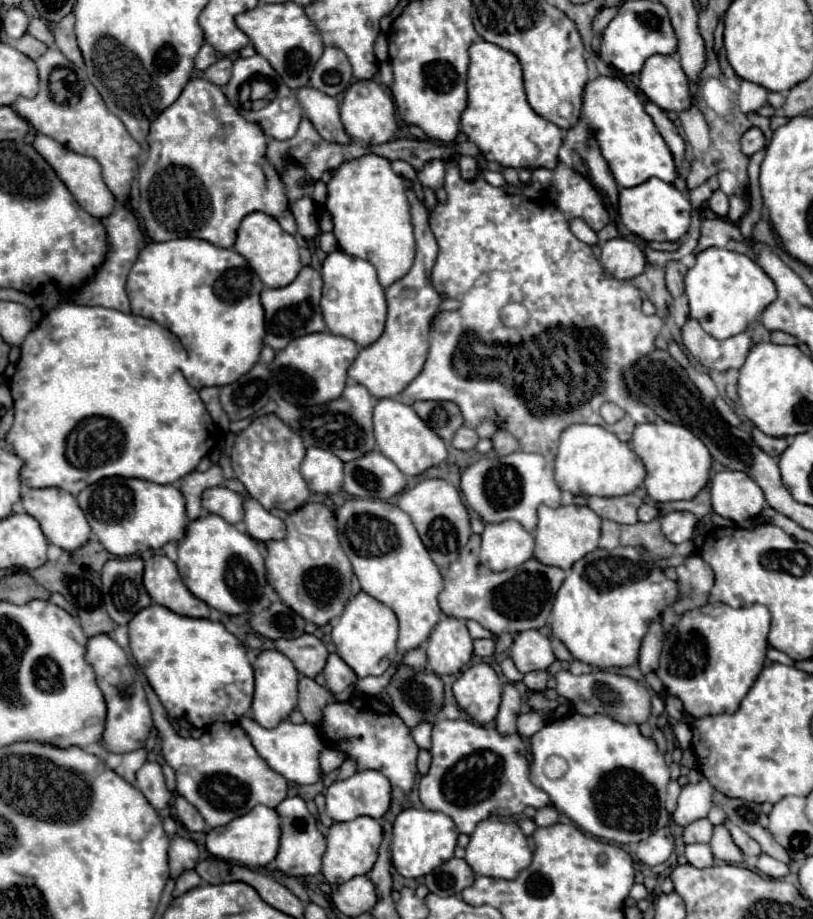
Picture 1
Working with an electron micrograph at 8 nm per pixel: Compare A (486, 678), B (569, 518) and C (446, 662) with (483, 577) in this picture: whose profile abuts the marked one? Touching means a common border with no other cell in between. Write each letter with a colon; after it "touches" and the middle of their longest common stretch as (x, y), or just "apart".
A: apart
B: touches (549, 564)
C: touches (454, 617)

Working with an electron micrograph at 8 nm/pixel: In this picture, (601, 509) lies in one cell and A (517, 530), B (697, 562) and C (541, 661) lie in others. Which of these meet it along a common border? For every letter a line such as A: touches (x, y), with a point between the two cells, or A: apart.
A: apart
B: apart
C: apart

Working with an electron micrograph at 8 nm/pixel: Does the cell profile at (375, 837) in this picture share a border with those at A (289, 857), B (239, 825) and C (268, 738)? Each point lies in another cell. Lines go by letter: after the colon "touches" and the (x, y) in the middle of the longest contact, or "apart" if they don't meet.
A: touches (323, 853)
B: apart
C: apart

